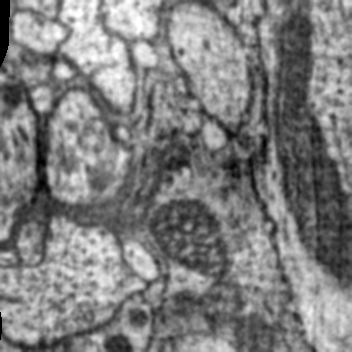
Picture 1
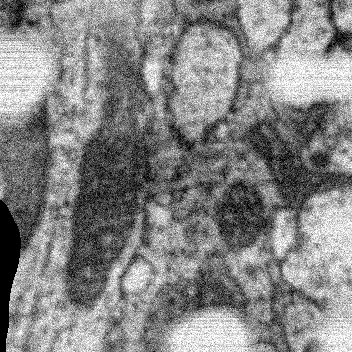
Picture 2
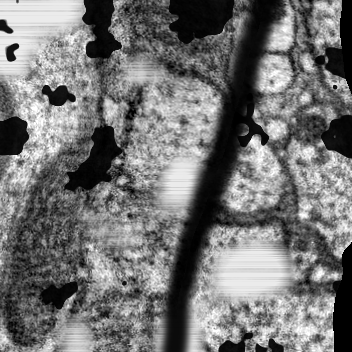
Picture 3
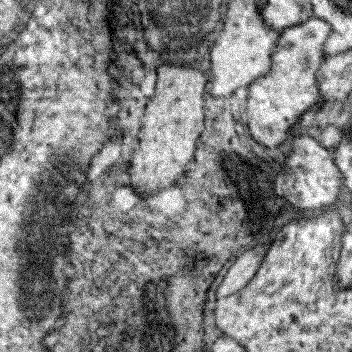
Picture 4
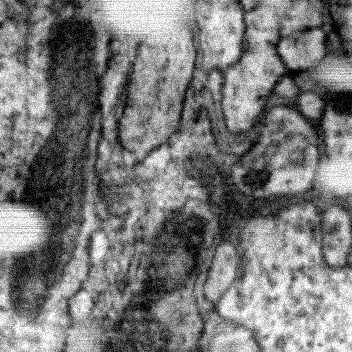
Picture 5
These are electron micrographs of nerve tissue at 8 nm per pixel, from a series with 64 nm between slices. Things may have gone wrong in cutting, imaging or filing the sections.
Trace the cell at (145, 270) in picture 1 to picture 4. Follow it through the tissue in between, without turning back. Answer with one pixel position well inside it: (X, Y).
(244, 269)

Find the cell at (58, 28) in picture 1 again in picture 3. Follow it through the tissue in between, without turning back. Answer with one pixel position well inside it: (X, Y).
(267, 75)

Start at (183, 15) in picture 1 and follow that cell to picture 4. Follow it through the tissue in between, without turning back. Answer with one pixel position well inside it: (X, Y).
(176, 116)

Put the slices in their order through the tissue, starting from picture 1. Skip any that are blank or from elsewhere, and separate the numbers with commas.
1, 5, 2, 3, 4

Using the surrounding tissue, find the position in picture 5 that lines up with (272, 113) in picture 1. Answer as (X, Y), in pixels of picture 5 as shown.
(92, 136)

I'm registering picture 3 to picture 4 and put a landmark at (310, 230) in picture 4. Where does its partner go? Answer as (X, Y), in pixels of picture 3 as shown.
(246, 234)

